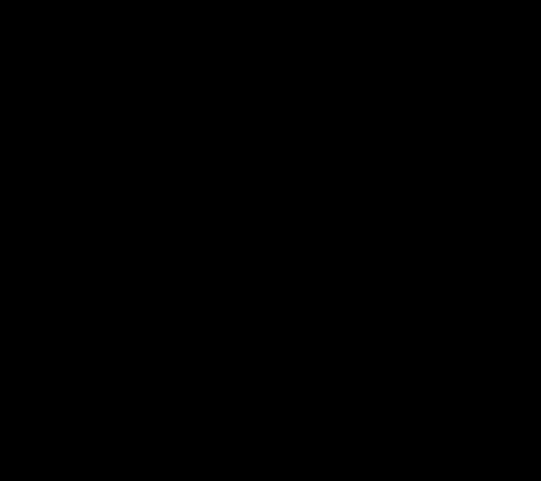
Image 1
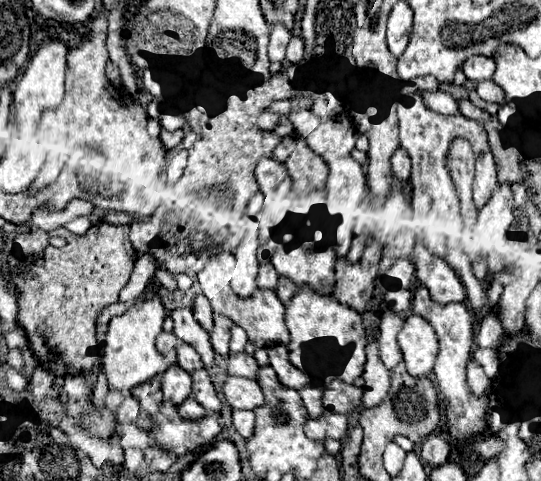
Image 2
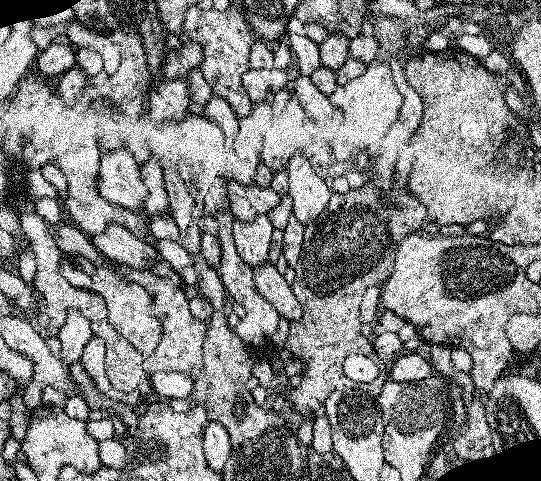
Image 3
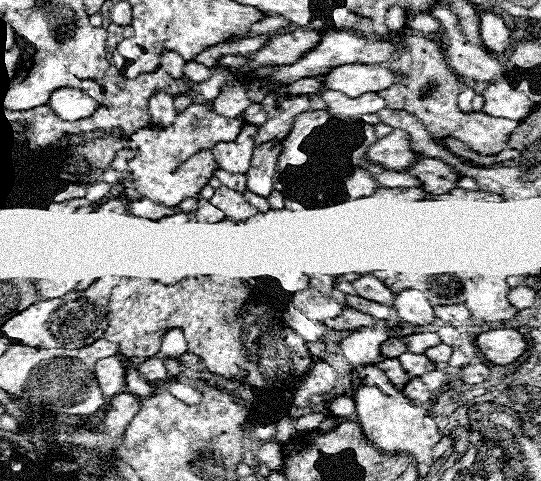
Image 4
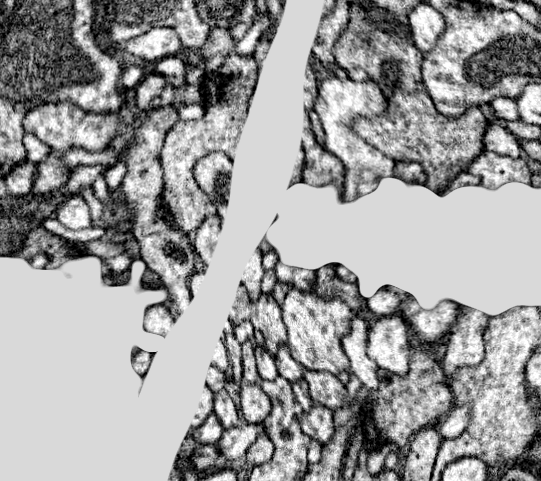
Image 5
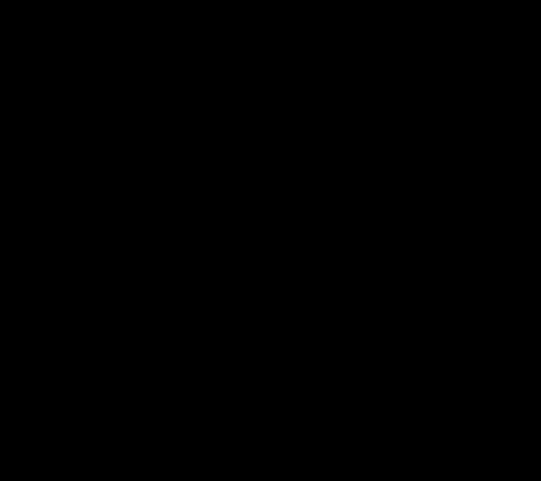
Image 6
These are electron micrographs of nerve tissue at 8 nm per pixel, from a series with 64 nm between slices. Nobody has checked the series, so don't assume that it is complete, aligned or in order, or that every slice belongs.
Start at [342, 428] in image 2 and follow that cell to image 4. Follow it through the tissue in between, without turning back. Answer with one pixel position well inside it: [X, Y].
[438, 175]

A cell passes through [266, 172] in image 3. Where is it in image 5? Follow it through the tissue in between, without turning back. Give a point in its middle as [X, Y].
[280, 291]

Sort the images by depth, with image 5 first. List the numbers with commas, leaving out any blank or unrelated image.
5, 4, 2, 3

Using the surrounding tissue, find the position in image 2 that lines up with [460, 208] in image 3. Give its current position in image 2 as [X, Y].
[104, 235]

